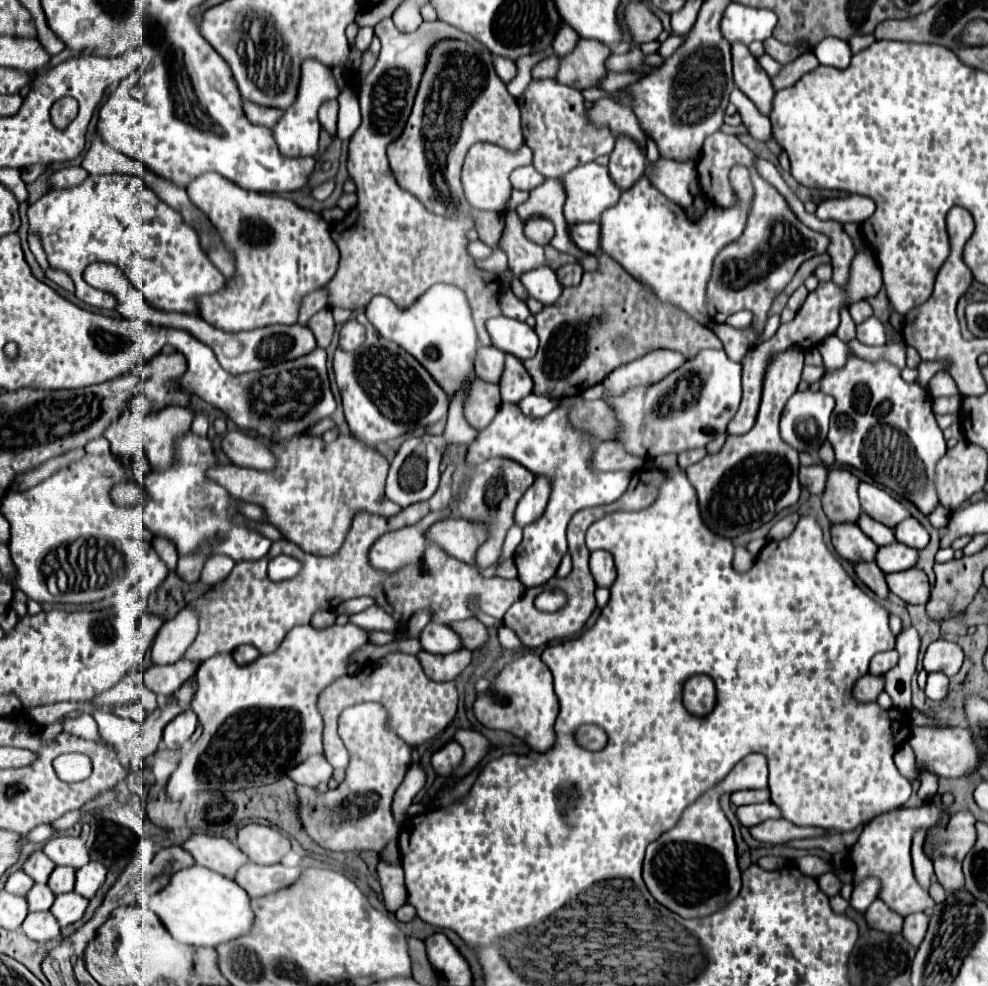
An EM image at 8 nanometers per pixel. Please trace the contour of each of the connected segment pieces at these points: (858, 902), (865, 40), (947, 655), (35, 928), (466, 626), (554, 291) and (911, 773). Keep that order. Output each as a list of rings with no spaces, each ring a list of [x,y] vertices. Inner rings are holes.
[[[867,878],[863,880],[859,886],[853,888],[853,896],[851,896],[851,906],[857,910],[857,912],[865,912],[869,908],[869,904],[877,898],[877,886],[879,882],[875,878]]]
[[[853,36],[853,38],[849,38],[849,46],[851,46],[851,52],[853,54],[857,54],[859,50],[863,50],[863,48],[867,48],[867,46],[871,46],[875,42],[875,36]]]
[[[943,638],[929,644],[923,668],[927,672],[943,672],[947,676],[955,676],[963,664],[963,650],[955,642],[947,642]]]
[[[29,912],[25,922],[23,922],[23,932],[37,942],[47,942],[47,940],[57,940],[61,934],[61,928],[57,926],[57,920],[53,914],[47,912]]]
[[[467,618],[465,622],[453,622],[453,626],[449,628],[459,634],[463,648],[477,650],[487,642],[487,628],[477,618]]]
[[[541,266],[537,270],[529,270],[529,272],[521,274],[521,284],[527,288],[529,296],[537,298],[545,306],[557,302],[557,298],[563,292],[561,284],[557,282],[555,272],[551,268],[547,268],[547,266]]]
[[[903,744],[897,752],[895,752],[895,764],[899,768],[899,772],[907,778],[907,780],[917,780],[917,768],[915,768],[915,758],[913,752],[909,750],[909,744]]]

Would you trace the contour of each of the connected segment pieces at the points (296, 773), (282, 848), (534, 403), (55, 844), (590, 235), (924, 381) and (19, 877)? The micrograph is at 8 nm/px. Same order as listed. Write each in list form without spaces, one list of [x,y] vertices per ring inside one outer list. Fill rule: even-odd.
[[[313,754],[313,758],[307,758],[305,762],[301,762],[301,766],[295,766],[293,770],[289,770],[289,778],[293,782],[311,786],[311,788],[315,788],[319,782],[329,782],[331,774],[333,774],[333,768],[325,760],[325,756],[319,756],[319,754]]]
[[[247,824],[237,832],[237,846],[255,864],[279,864],[291,850],[291,842],[263,824]]]
[[[529,394],[527,398],[521,398],[521,402],[517,402],[521,414],[531,416],[531,418],[543,418],[545,414],[549,414],[555,408],[555,400],[545,398],[545,396],[537,396],[537,394]]]
[[[57,836],[45,842],[43,852],[59,866],[71,866],[71,868],[81,868],[89,862],[89,852],[85,848],[83,838],[73,838],[73,836]]]
[[[571,224],[571,240],[577,248],[589,254],[597,254],[599,248],[599,224]]]
[[[921,362],[919,368],[917,368],[917,372],[919,372],[917,384],[926,389],[929,380],[931,380],[931,376],[933,376],[935,372],[939,372],[939,370],[945,370],[945,366],[939,366],[939,362]]]
[[[15,870],[13,874],[9,874],[7,882],[5,882],[5,890],[17,896],[27,894],[27,890],[33,886],[33,880],[23,872],[23,870]]]

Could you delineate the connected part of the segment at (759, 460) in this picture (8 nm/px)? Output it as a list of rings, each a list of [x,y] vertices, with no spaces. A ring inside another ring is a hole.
[[[789,348],[777,354],[765,374],[763,398],[755,426],[741,436],[727,436],[725,446],[717,454],[707,454],[701,462],[687,468],[687,478],[697,490],[699,508],[707,526],[725,538],[767,524],[777,512],[799,500],[799,452],[779,436],[779,416],[785,402],[795,394],[803,370],[803,352]]]

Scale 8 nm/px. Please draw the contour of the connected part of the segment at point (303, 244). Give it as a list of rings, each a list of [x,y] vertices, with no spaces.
[[[203,174],[195,178],[187,186],[187,194],[191,202],[197,204],[207,214],[211,224],[221,234],[225,246],[233,250],[233,260],[237,262],[237,270],[233,278],[225,282],[223,290],[219,290],[217,296],[205,296],[201,298],[201,302],[197,302],[201,304],[201,316],[209,324],[225,332],[241,332],[273,324],[297,323],[301,298],[325,286],[337,270],[339,250],[331,240],[329,224],[319,214],[305,210],[287,198],[243,190],[219,174]]]

